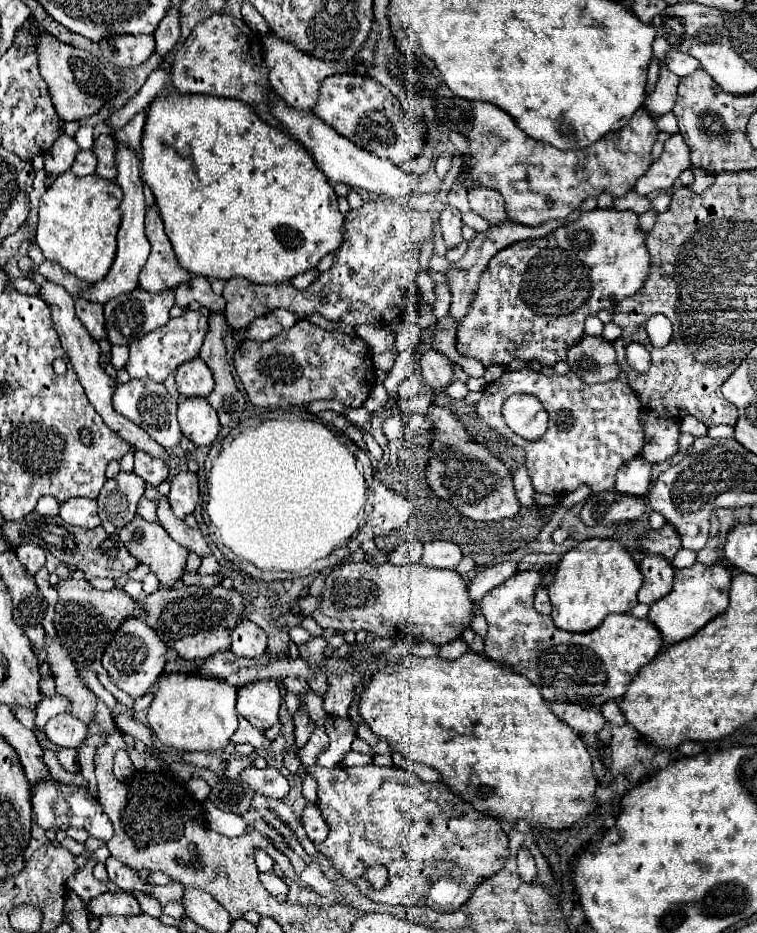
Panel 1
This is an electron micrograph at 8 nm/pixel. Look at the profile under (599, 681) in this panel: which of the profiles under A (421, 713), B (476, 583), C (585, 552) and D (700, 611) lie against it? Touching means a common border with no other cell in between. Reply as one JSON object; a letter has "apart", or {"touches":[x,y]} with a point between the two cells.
{"A":{"touches":[518,674]},"B":{"touches":[497,586]},"C":{"touches":[586,631]},"D":{"touches":[658,630]}}

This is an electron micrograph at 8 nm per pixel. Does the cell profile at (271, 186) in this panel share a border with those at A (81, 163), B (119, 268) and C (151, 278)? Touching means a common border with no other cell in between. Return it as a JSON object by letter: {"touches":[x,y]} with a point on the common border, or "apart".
{"A":"apart","B":{"touches":[139,172]},"C":{"touches":[170,242]}}

